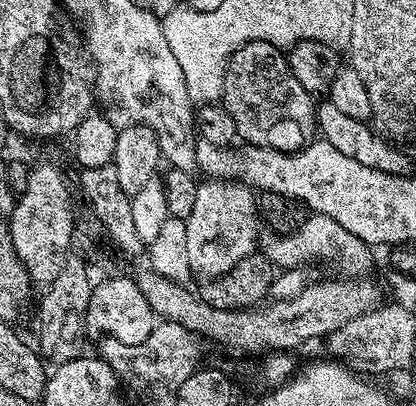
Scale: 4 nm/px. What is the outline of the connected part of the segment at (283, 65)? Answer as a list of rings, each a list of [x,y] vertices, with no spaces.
[[[266,41],[246,42],[240,49],[234,51],[232,57],[229,58],[225,67],[222,104],[226,111],[230,111],[230,119],[234,119],[234,127],[236,128],[239,140],[250,145],[270,147],[283,153],[297,153],[299,149],[305,149],[307,145],[312,144],[318,133],[316,128],[317,102],[314,100],[313,94],[308,93],[306,87],[302,87],[302,83],[298,83],[298,79],[294,79],[294,71],[290,71],[290,63],[288,62],[285,50],[279,49],[276,45],[271,45]]]

